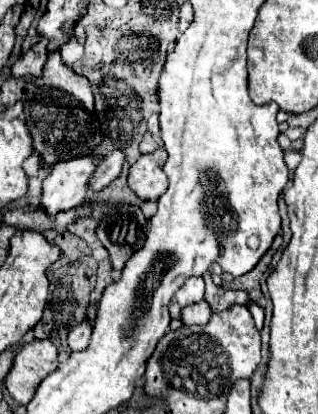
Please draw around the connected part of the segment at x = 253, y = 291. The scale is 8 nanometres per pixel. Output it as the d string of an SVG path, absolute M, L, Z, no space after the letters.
M277 235L277 237L275 237L275 243L273 243L271 249L261 257L261 261L257 263L257 267L255 267L253 271L249 271L249 273L237 277L233 283L227 285L227 289L241 289L241 291L247 291L249 297L251 297L251 301L255 301L257 305L265 307L265 299L263 299L263 293L261 293L261 287L259 287L259 279L261 279L261 275L269 269L271 257L273 257L275 251L281 247L281 243L283 243L283 237Z

